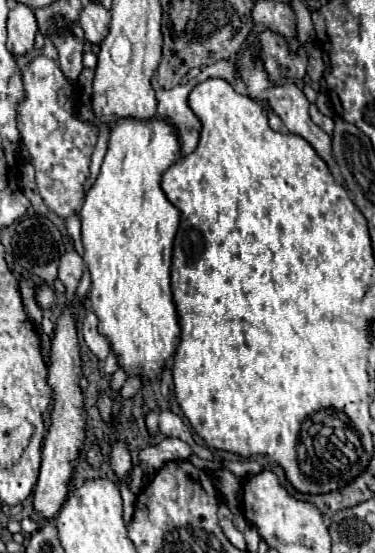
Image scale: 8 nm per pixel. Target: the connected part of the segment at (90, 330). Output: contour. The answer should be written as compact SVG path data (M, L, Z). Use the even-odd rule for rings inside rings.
M91 310L85 314L85 320L83 320L83 338L85 338L85 344L89 346L89 350L99 360L105 360L109 356L109 352L111 352L109 342L105 340L105 336L99 334L99 330L97 330L97 316Z

